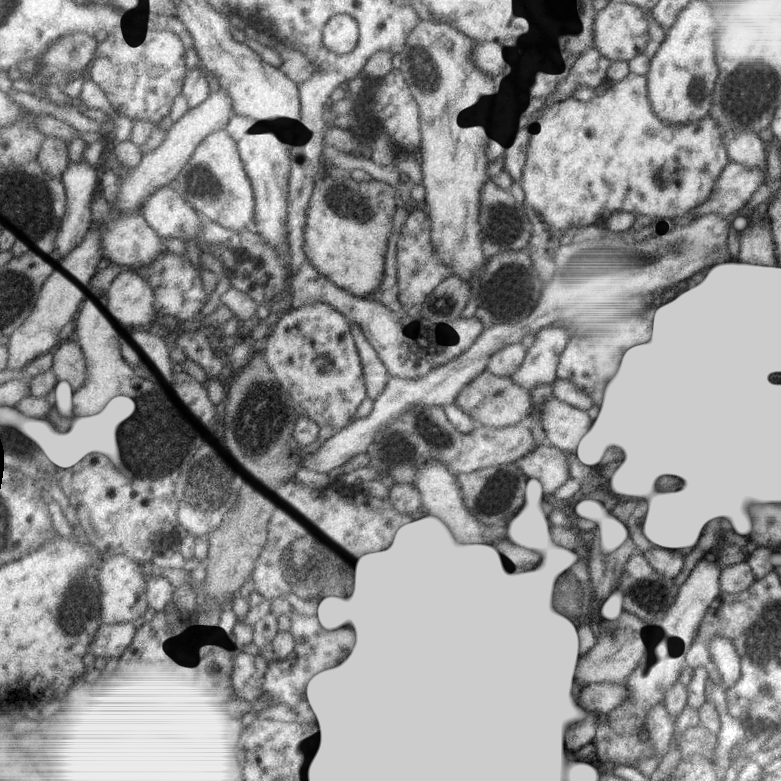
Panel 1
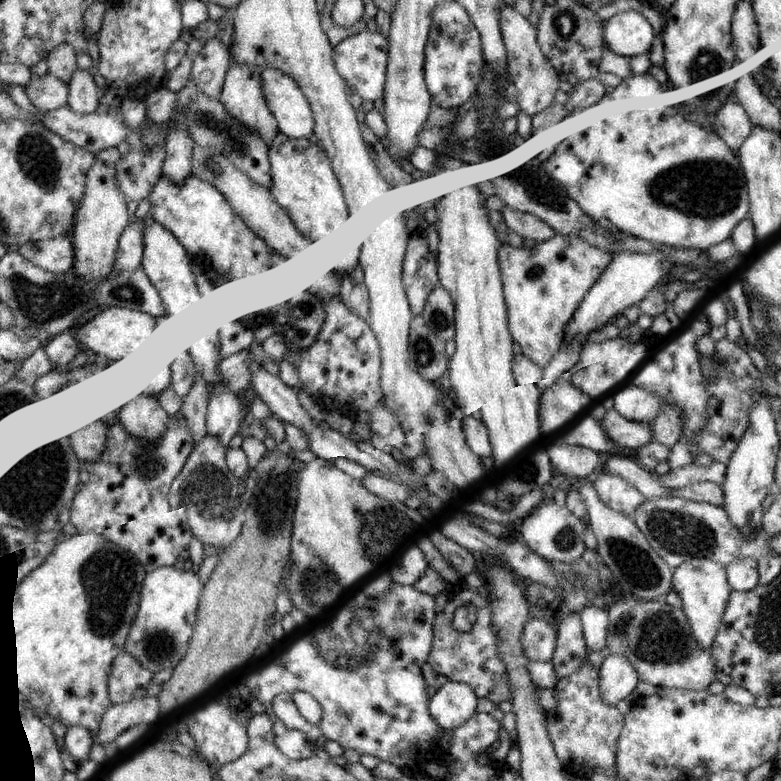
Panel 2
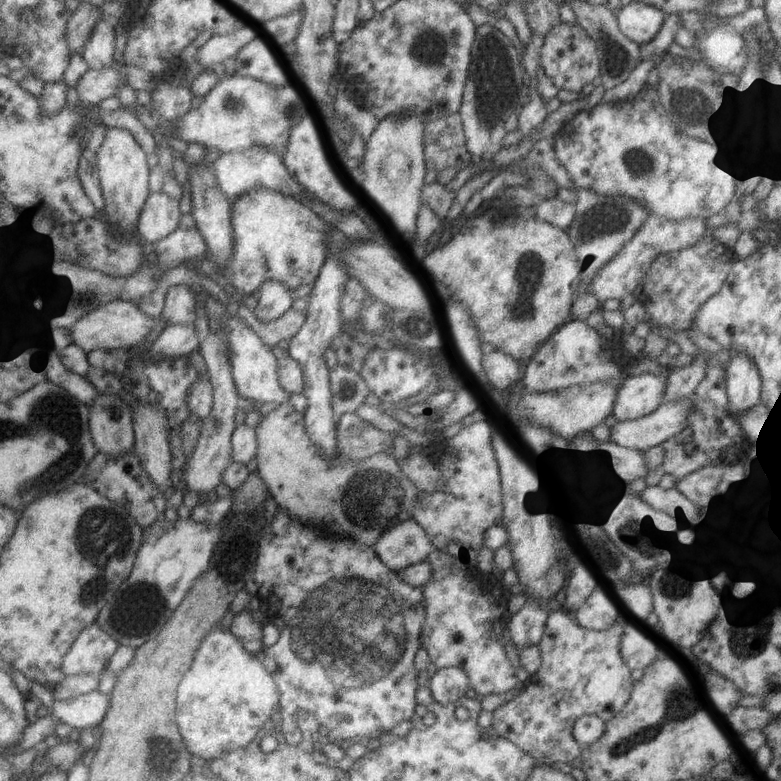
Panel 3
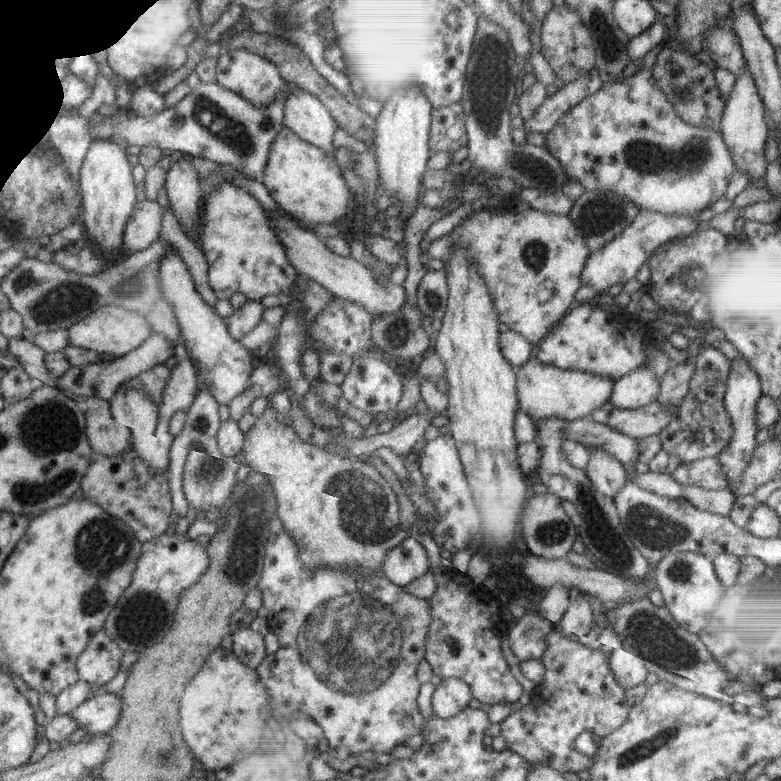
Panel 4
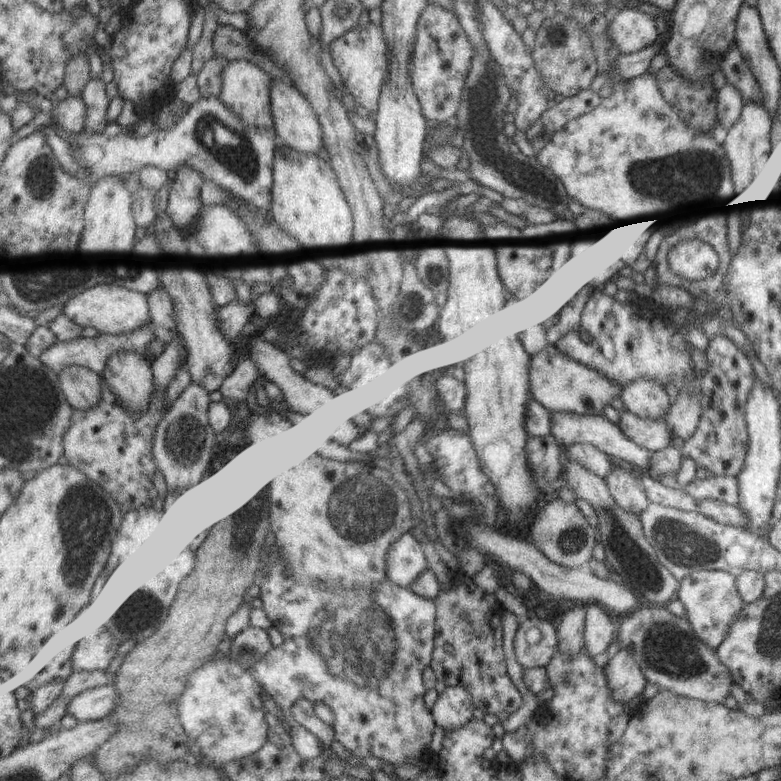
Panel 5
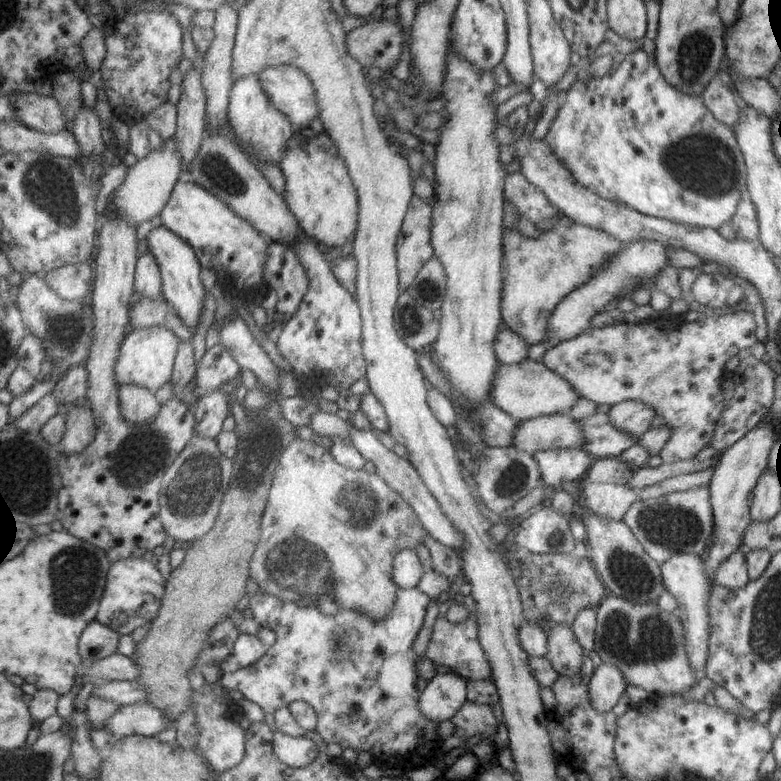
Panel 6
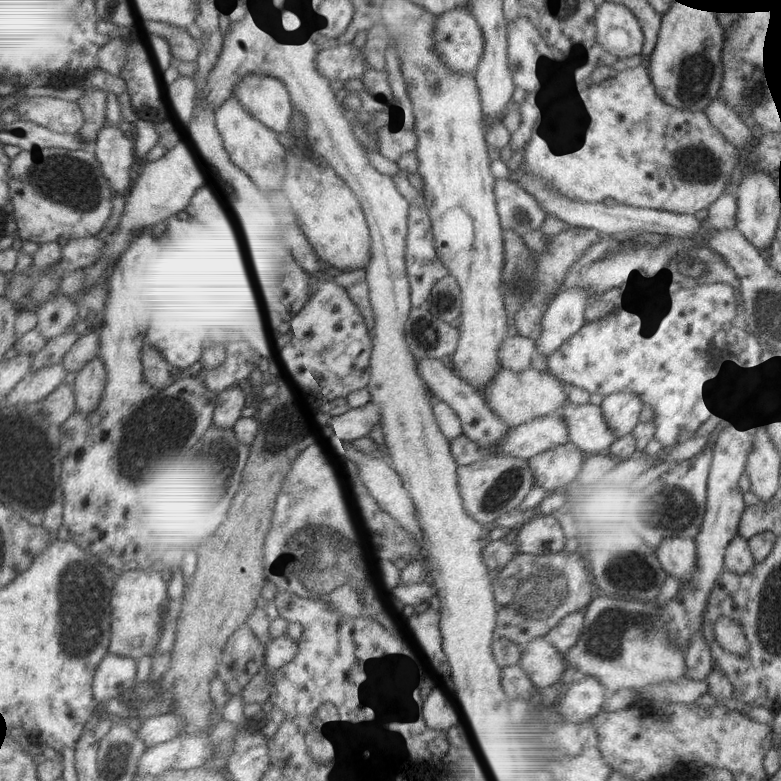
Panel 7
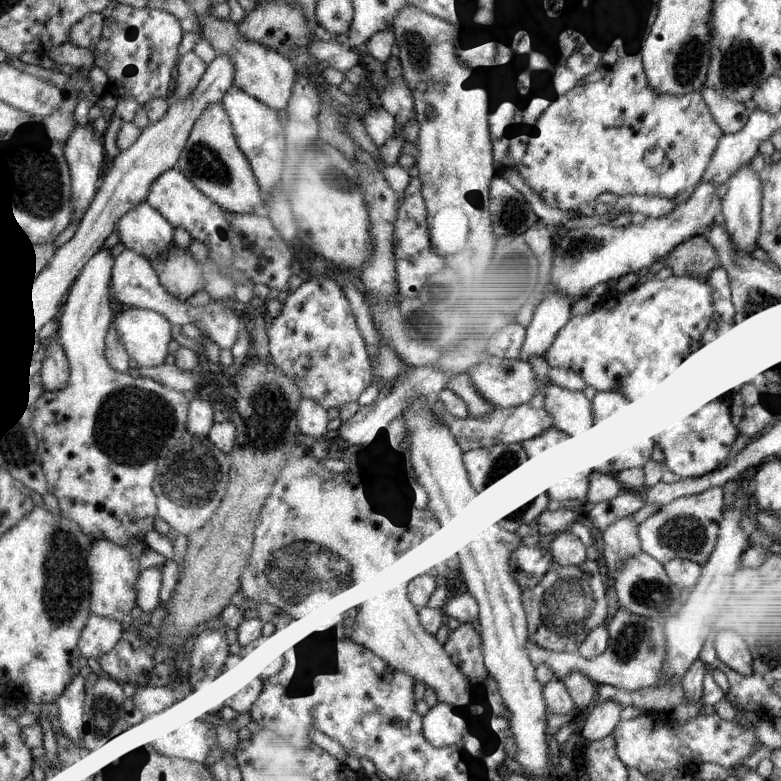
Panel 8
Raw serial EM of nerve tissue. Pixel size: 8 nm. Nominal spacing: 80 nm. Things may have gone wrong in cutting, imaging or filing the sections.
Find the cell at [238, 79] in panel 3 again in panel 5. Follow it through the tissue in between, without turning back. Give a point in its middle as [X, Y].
[210, 135]

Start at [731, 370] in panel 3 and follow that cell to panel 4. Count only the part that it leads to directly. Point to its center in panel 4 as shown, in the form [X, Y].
[743, 390]

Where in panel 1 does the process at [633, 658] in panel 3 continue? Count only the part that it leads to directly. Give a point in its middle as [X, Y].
[582, 728]

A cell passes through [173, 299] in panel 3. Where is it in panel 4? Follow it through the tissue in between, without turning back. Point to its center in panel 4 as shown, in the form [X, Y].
[163, 319]

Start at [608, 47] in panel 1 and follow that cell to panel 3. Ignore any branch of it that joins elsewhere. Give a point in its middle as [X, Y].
[639, 22]

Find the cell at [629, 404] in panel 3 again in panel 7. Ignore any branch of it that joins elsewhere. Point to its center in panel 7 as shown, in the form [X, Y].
[623, 412]

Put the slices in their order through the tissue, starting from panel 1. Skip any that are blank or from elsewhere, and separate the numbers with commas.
1, 8, 7, 6, 2, 5, 4, 3

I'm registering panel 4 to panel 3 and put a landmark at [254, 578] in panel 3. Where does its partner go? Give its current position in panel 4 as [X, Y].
[258, 586]

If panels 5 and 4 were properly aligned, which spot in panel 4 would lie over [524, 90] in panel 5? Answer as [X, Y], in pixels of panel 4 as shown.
[527, 71]

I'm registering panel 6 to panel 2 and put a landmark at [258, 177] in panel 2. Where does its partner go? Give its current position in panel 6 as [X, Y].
[266, 175]

